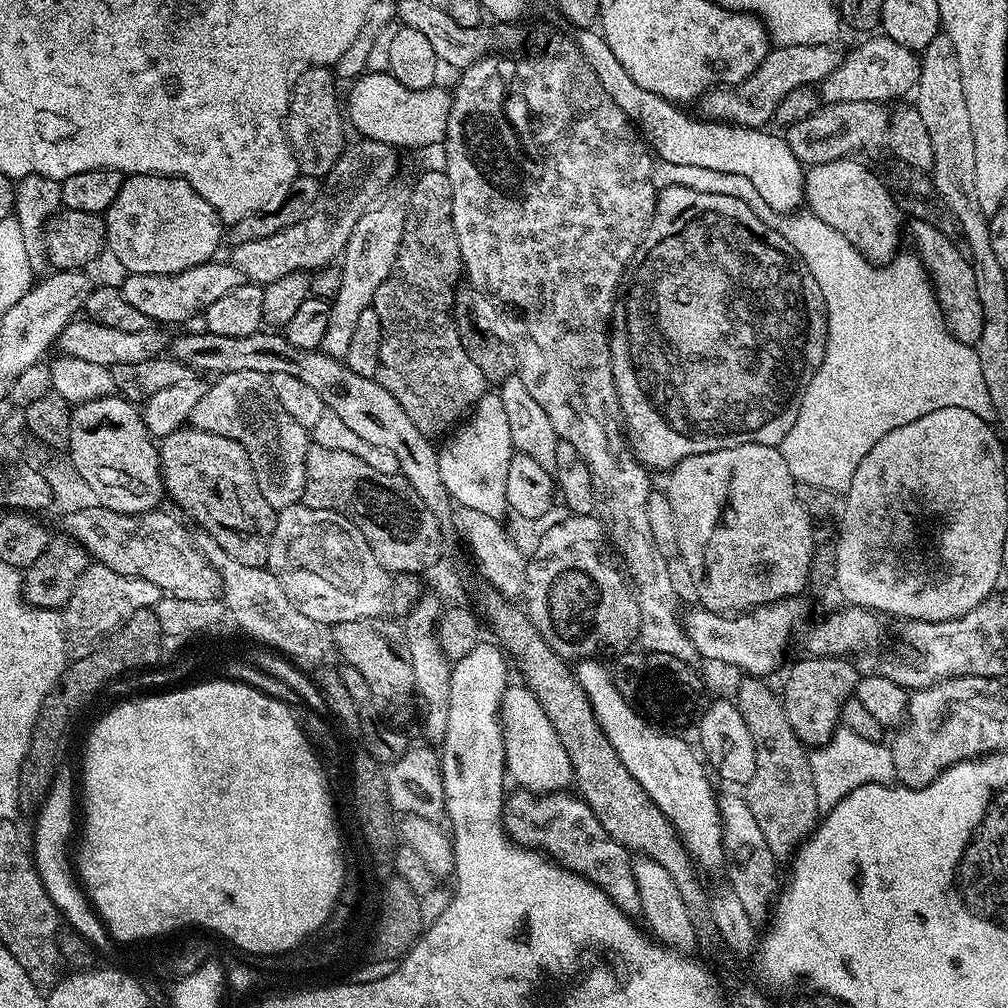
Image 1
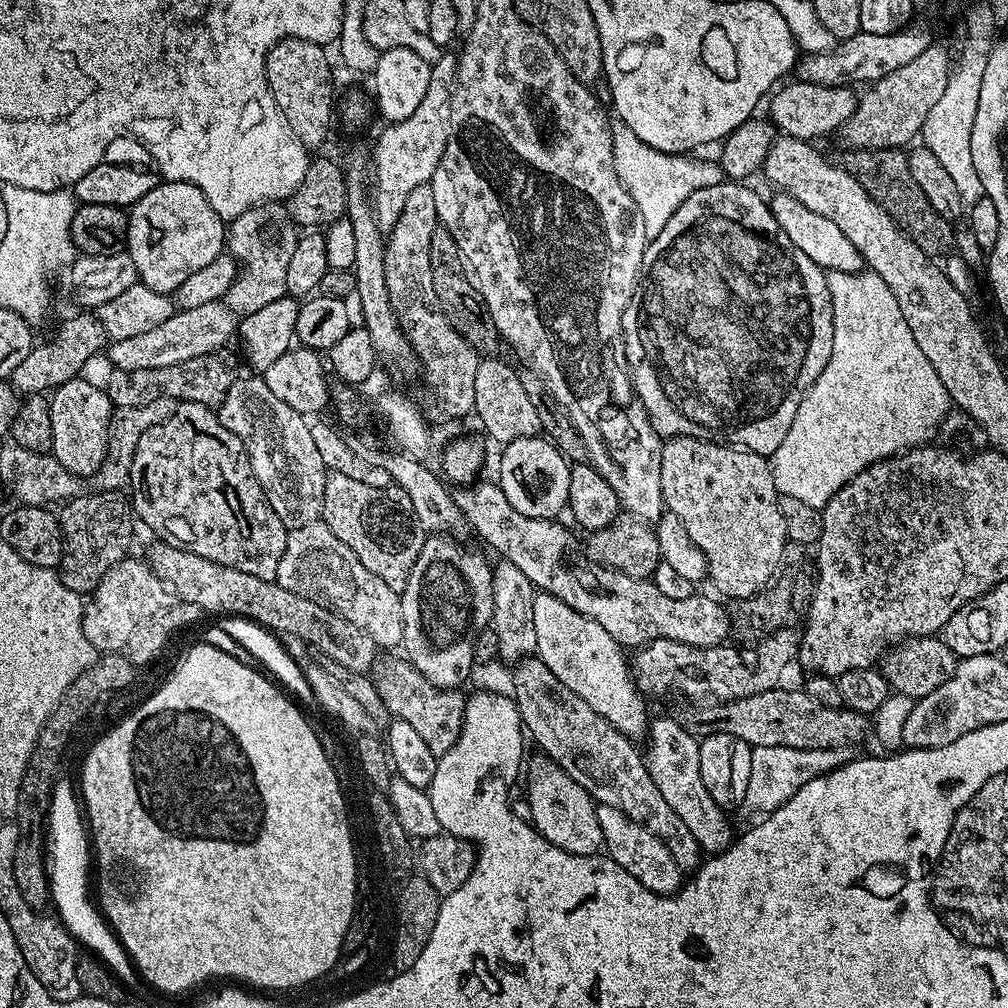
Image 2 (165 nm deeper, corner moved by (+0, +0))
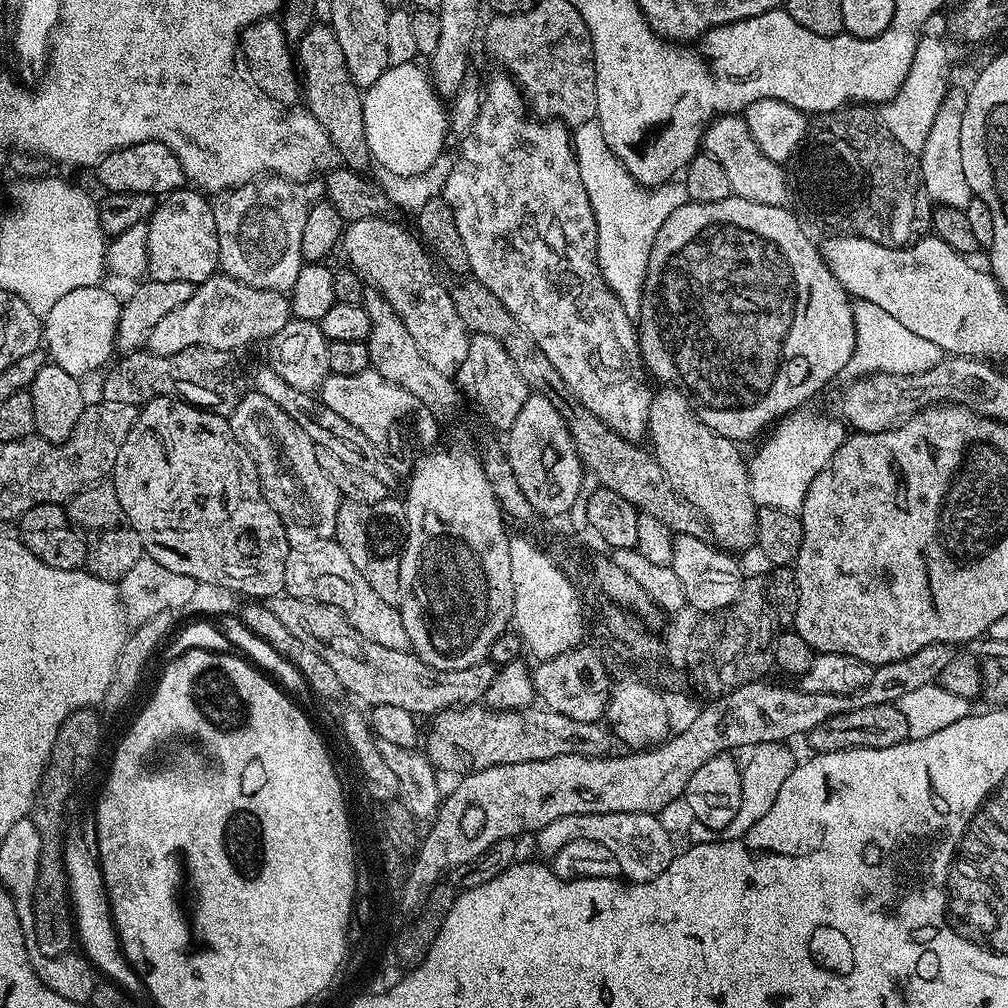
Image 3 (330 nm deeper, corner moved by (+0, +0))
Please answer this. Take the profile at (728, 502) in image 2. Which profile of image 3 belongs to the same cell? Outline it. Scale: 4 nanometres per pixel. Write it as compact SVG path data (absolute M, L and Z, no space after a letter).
M660 386L660 389L657 387L653 391L646 436L649 441L652 439L650 451L655 456L658 466L662 466L662 474L666 474L670 486L674 486L678 495L686 498L690 506L700 511L708 523L711 539L732 554L741 554L740 552L746 551L748 547L751 549L756 543L758 505L752 501L746 456L736 449L739 448L737 441L710 430L710 426L706 426L706 422L702 422L696 416L687 395L681 389L671 386Z

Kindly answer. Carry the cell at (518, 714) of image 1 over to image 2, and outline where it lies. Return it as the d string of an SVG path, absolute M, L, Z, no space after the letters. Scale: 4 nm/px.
M537 756L538 758L534 759L532 762L529 761L528 767L530 766L529 770L527 767L526 776L528 772L528 786L526 788L528 792L528 808L530 810L530 814L528 813L529 821L531 822L532 826L535 828L537 832L542 834L544 838L548 842L550 842L554 846L558 846L559 849L566 850L570 854L582 854L583 856L594 856L597 855L597 852L603 847L604 839L602 838L602 828L598 823L598 818L596 814L597 805L593 800L592 796L589 792L582 786L578 784L578 782L574 782L572 778L565 771L561 770L560 767L557 766L551 759L545 756Z

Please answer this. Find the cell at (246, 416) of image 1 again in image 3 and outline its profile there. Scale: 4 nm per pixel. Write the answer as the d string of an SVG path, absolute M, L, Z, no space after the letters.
M255 390L245 391L230 417L232 432L252 456L260 475L264 496L273 510L280 515L286 538L292 548L305 548L320 544L336 535L336 519L342 503L340 491L334 482L318 466L315 442L286 414L286 410L274 406L266 394Z

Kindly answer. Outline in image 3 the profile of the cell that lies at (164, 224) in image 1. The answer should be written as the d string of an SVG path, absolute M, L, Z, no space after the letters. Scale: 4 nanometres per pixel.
M188 186L179 188L177 192L168 193L157 203L156 211L146 223L148 226L148 276L151 279L158 282L190 282L195 286L217 275L220 267L218 226L214 226L212 204L205 193Z

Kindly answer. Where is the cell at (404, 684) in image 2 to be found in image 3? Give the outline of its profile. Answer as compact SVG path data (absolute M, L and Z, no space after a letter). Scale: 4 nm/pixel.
M464 706L447 708L431 717L429 728L426 728L426 757L433 767L441 773L453 772L453 777L463 778L470 772L486 770L490 766L502 766L514 762L538 762L554 758L558 754L578 754L579 756L607 756L613 751L614 737L603 723L591 720L578 722L566 718L566 714L549 712L543 706L522 708L519 712L498 712L483 706Z

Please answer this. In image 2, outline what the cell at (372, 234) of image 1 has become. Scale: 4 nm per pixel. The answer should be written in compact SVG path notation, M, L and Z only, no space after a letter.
M441 54L434 61L430 86L426 86L426 94L422 102L418 102L414 114L405 120L389 123L370 151L370 199L381 233L391 233L402 214L402 206L406 206L406 198L410 198L410 193L418 186L429 183L434 170L438 170L438 162L442 162L450 138L450 102L457 63L457 57L448 54Z

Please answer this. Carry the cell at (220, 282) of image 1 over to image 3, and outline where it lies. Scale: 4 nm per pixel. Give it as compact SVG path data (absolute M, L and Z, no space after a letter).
M100 284L81 286L76 290L71 290L70 294L63 295L51 307L50 312L42 318L42 344L45 349L48 347L47 355L50 357L51 363L62 366L62 370L66 370L66 374L77 378L84 378L87 372L96 372L100 367L103 369L113 359L112 352L117 351L116 331L120 321L121 307L121 297L118 298L114 293L107 292Z

